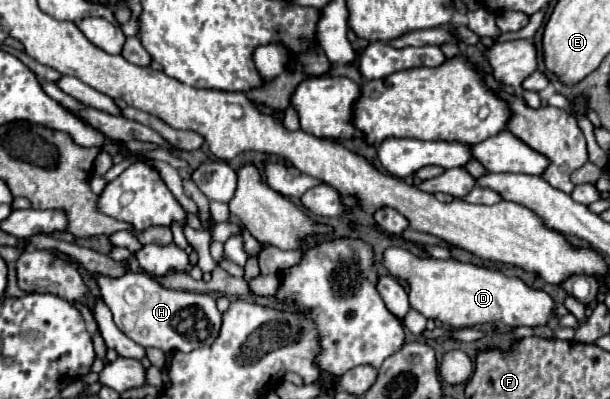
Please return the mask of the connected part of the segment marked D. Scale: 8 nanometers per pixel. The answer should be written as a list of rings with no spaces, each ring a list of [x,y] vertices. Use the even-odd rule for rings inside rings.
[[[388,247],[382,255],[384,267],[396,277],[406,279],[410,291],[410,307],[420,311],[428,319],[436,319],[450,329],[472,327],[476,323],[490,325],[546,325],[554,317],[554,299],[534,287],[528,287],[518,277],[508,277],[498,269],[478,267],[456,259],[420,257],[404,247]]]

